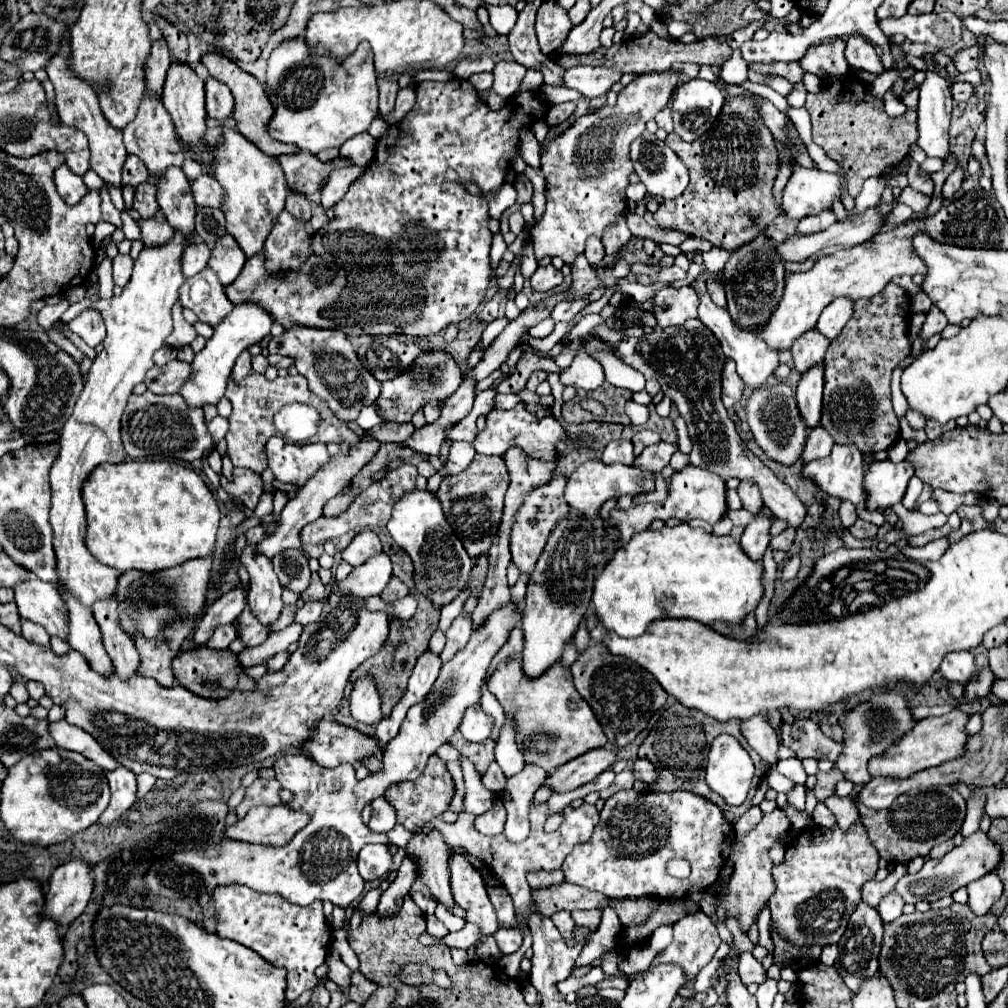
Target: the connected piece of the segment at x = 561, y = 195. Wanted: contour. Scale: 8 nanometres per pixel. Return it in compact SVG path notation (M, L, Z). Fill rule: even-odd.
M668 69L664 73L646 73L636 77L630 85L624 87L624 91L618 95L618 101L614 107L602 107L598 111L592 111L572 123L560 137L552 139L548 147L542 153L542 173L546 177L546 213L540 223L536 223L530 231L530 237L534 239L534 253L536 259L542 257L560 257L566 265L570 265L580 253L584 253L584 243L590 235L602 235L608 225L616 221L618 215L624 215L626 209L626 187L628 187L628 175L634 171L630 161L630 143L640 137L646 129L646 123L656 117L658 111L662 111L670 97L672 89L680 83L680 73L674 69Z

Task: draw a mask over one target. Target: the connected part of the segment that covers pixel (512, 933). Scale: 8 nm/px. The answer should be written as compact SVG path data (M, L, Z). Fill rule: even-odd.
M498 929L494 935L500 951L504 955L510 955L514 951L518 951L518 947L522 945L522 931L520 929Z

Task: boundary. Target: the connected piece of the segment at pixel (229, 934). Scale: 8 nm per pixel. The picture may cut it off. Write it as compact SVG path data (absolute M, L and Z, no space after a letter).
M238 883L216 887L212 899L216 909L218 937L242 943L272 965L286 967L288 1001L296 1001L304 991L316 987L318 979L314 971L326 961L326 955L332 945L332 927L324 917L322 901L314 901L312 905L300 907L284 901L284 897L278 897L274 893L260 893Z

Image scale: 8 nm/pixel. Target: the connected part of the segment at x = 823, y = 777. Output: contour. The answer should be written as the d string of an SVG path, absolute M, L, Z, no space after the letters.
M832 767L830 771L818 771L816 773L816 787L814 787L814 795L818 797L818 801L824 801L826 797L830 797L840 779L844 779L844 775L836 767Z

